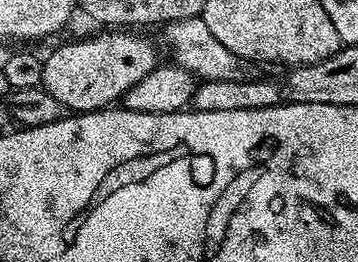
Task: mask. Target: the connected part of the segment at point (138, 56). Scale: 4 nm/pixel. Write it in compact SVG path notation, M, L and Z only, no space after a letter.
M100 30L97 36L88 36L85 40L72 40L61 48L53 50L49 56L43 57L41 85L62 106L72 114L81 112L96 112L123 101L126 90L158 63L156 48L144 36L139 36L136 30Z

